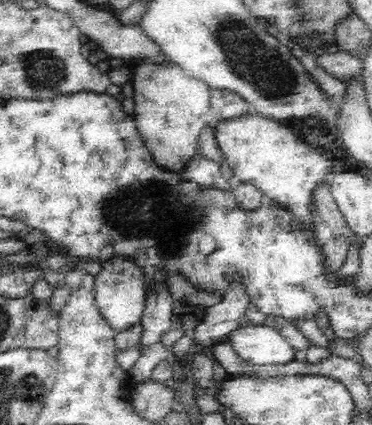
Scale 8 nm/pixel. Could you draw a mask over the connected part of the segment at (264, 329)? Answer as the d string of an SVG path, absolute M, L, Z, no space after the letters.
M243 325L229 333L237 355L256 366L295 363L296 349L275 329L262 325Z

